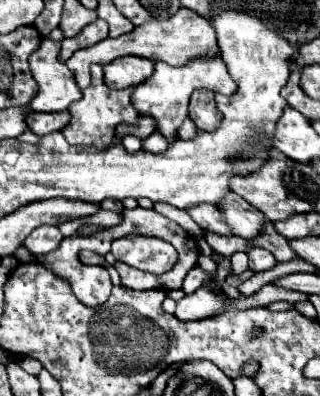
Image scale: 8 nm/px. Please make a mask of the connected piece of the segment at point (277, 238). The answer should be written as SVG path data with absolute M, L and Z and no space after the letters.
M265 222L265 226L261 228L261 234L249 238L249 246L251 246L251 248L259 246L259 248L269 250L279 262L287 262L287 260L297 258L297 256L293 254L293 250L289 248L287 240L275 230L273 222Z

